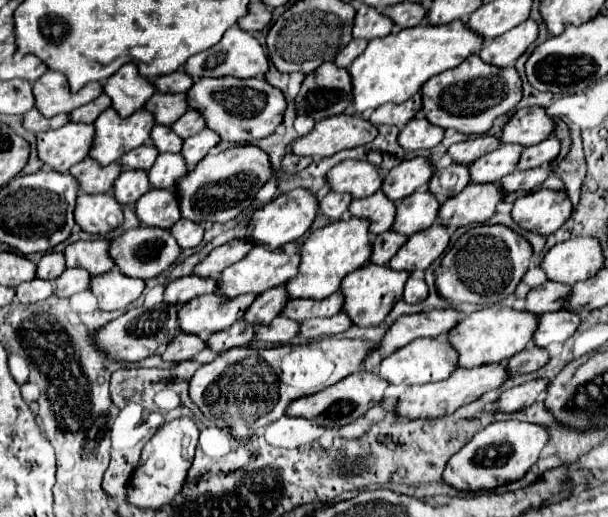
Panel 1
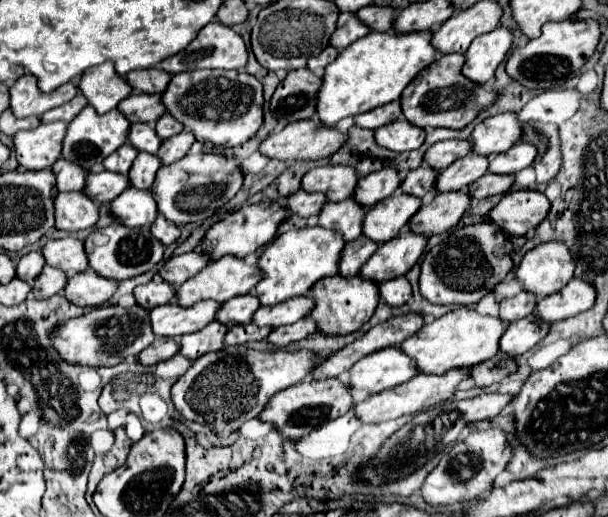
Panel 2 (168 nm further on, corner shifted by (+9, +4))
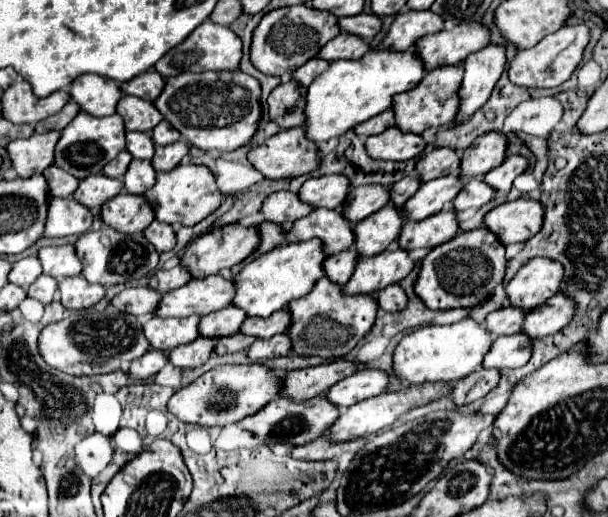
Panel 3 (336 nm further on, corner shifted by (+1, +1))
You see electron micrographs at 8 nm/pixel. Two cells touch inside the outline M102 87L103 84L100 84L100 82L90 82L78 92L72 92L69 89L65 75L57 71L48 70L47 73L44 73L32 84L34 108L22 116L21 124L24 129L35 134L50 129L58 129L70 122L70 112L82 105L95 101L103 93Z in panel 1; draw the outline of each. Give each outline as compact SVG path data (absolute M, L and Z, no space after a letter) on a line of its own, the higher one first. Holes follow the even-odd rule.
M48 70L32 84L34 108L48 118L61 113L69 114L95 101L103 93L102 87L100 82L90 82L78 92L72 92L65 75Z
M32 108L29 112L22 116L21 124L24 129L32 133L38 134L50 129L58 129L66 123L70 122L69 114L61 113L54 117L44 117L36 108Z

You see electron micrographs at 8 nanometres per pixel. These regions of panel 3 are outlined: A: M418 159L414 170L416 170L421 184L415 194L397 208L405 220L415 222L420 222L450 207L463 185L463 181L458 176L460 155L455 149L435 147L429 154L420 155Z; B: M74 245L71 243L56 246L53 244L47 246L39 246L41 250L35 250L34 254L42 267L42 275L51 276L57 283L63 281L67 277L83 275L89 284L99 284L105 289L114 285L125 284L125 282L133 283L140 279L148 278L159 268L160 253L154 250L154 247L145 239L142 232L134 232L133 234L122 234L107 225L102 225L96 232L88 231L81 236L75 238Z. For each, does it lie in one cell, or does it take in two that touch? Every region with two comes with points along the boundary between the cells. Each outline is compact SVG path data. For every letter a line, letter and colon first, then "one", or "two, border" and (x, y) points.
A: two, border (457, 175), (442, 175), (421, 183)
B: two, border (74, 245), (75, 256), (82, 266), (80, 269), (81, 274)

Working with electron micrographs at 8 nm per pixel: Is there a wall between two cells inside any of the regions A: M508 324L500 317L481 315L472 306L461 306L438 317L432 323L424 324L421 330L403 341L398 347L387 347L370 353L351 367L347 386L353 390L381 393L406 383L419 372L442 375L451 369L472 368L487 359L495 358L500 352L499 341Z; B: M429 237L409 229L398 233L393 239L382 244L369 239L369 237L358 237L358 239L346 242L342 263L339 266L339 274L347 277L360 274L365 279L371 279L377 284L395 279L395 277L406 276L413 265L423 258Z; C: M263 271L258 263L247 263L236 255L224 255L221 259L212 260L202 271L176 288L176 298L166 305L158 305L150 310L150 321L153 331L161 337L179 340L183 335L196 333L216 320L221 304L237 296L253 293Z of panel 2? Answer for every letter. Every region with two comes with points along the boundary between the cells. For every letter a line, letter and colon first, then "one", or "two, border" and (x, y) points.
A: two, border (400, 346), (414, 360), (420, 371)
B: two, border (380, 244), (360, 267), (360, 273)
C: two, border (175, 299), (181, 306), (189, 306), (203, 299), (212, 299), (220, 304)

